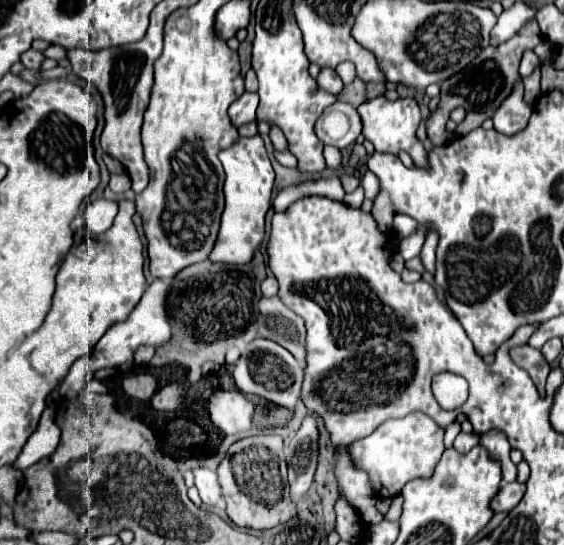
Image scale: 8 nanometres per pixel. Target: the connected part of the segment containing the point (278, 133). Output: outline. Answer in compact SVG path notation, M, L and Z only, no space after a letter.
M271 124L271 131L269 134L270 140L274 146L274 149L277 151L286 151L288 150L288 143L280 128Z

